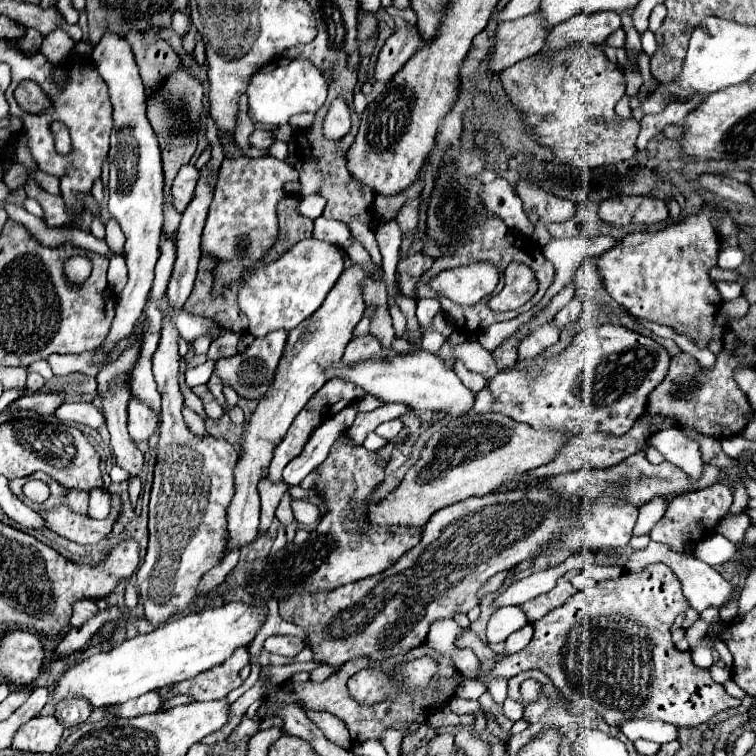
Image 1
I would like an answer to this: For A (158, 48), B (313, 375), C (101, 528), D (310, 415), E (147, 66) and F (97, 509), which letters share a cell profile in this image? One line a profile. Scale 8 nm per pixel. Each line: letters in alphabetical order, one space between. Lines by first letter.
A E
B
C
D
F

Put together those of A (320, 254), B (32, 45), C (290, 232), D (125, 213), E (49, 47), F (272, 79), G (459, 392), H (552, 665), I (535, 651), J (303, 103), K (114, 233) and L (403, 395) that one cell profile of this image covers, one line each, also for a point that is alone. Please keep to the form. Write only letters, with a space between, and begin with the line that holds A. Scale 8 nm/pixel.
A
B
C
D
E
F J
G L
H I
K

